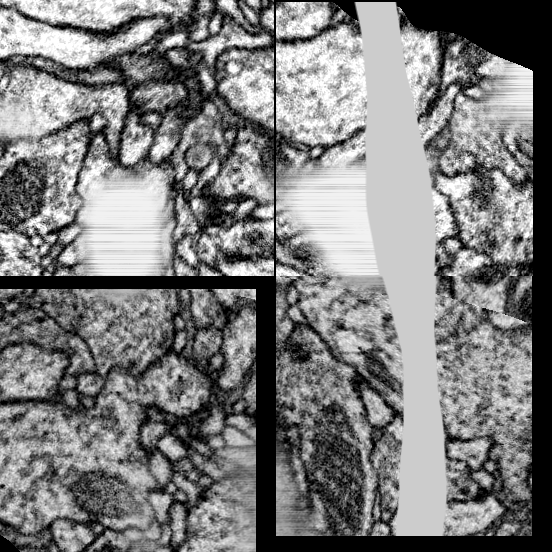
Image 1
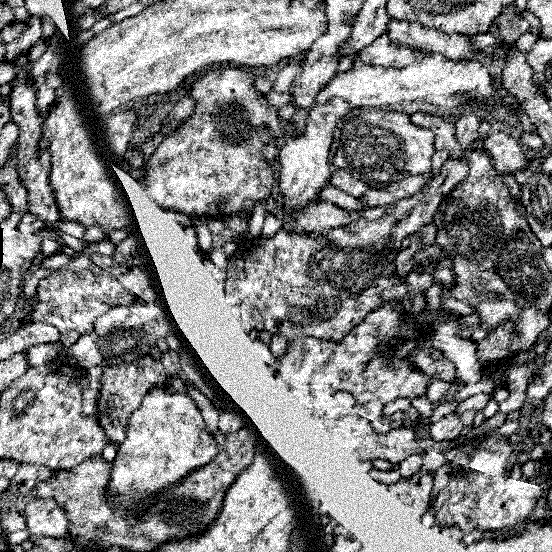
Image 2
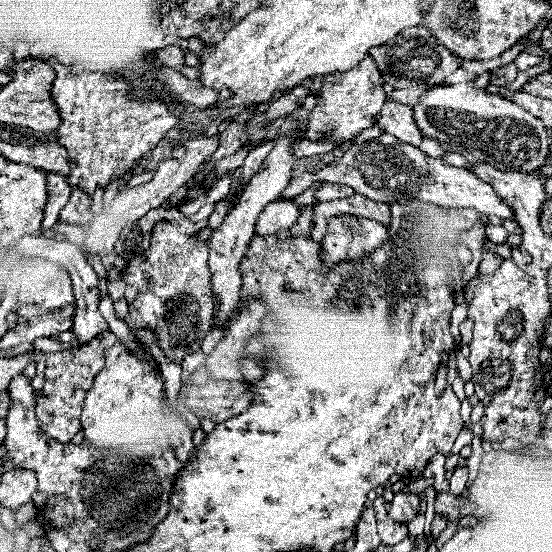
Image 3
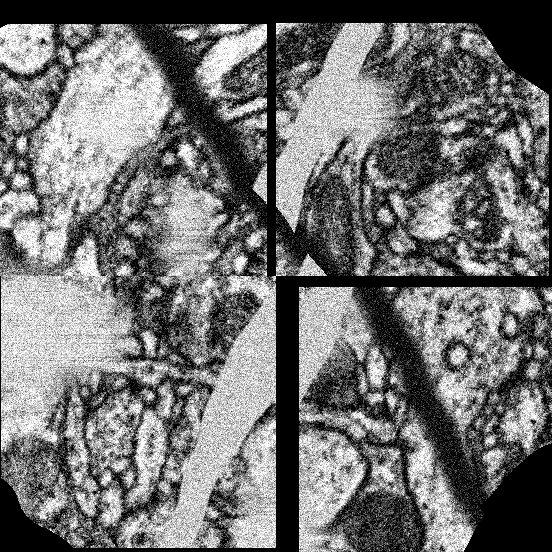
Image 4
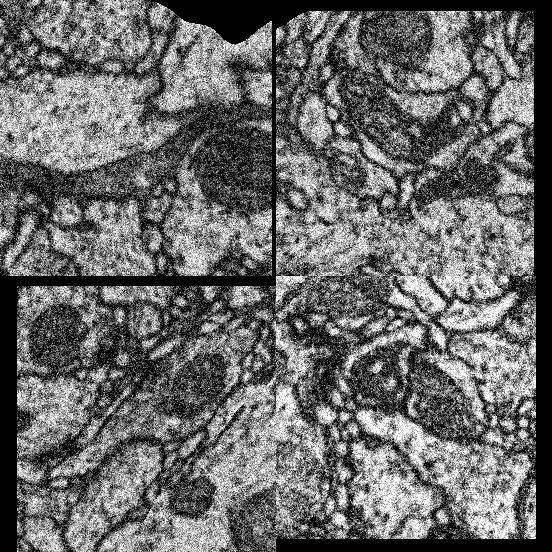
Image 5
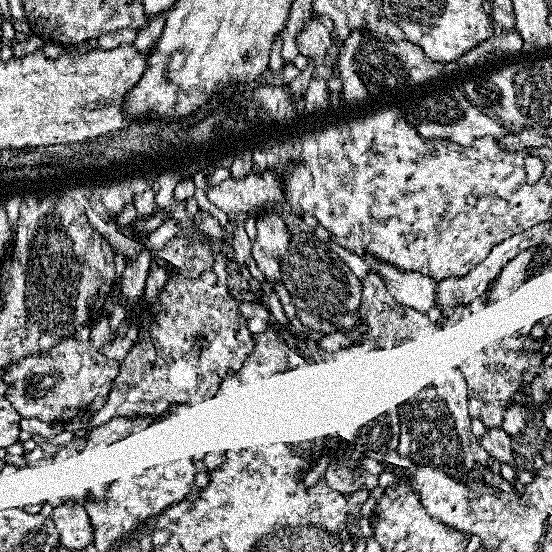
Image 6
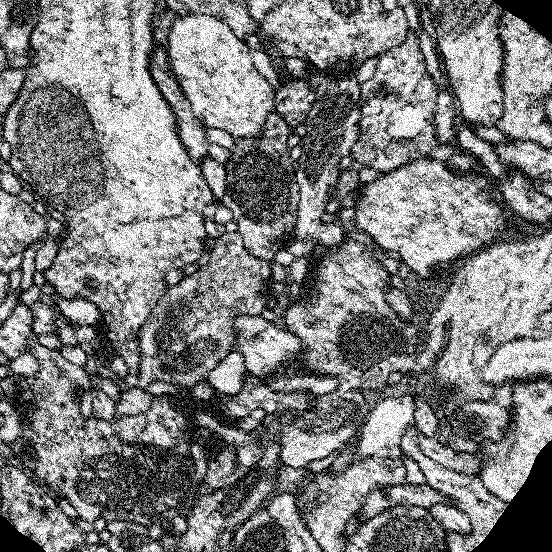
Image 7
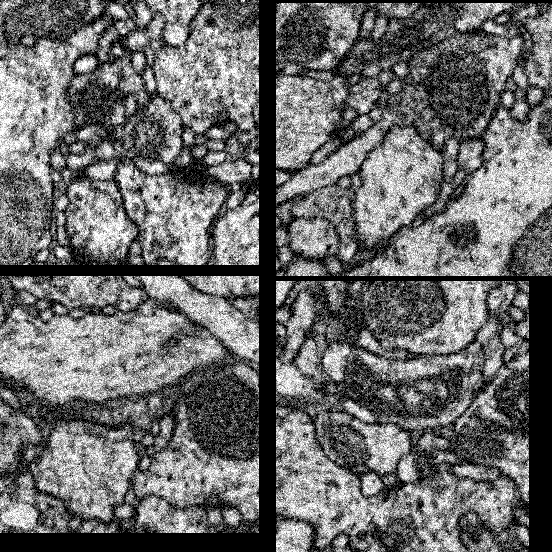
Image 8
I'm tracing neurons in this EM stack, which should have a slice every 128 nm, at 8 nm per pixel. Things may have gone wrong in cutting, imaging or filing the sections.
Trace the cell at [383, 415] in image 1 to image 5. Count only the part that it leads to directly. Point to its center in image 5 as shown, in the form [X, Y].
[413, 282]

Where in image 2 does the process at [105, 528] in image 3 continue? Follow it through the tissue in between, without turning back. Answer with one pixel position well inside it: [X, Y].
[191, 508]

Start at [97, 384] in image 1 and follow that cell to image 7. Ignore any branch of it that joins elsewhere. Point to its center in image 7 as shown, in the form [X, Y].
[214, 174]

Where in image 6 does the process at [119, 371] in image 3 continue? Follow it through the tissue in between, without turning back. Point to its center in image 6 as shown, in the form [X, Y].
[144, 490]

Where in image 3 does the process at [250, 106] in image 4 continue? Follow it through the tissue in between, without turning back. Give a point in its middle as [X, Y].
[397, 120]

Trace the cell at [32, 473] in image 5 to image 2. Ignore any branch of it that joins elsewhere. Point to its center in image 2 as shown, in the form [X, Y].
[1, 469]

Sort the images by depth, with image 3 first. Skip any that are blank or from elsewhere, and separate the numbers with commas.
3, 4, 2, 7, 8, 5, 6, 1

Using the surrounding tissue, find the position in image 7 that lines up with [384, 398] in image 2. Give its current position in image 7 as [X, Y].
[65, 311]

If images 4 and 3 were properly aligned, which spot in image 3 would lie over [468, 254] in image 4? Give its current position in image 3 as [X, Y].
[468, 368]

